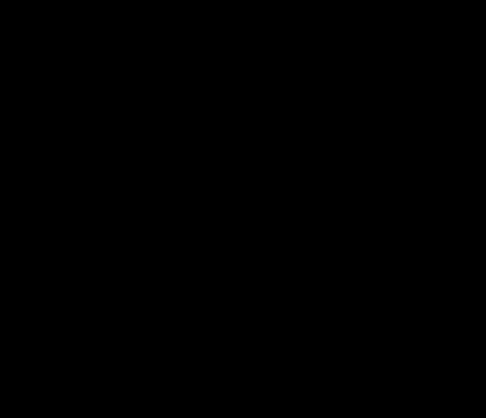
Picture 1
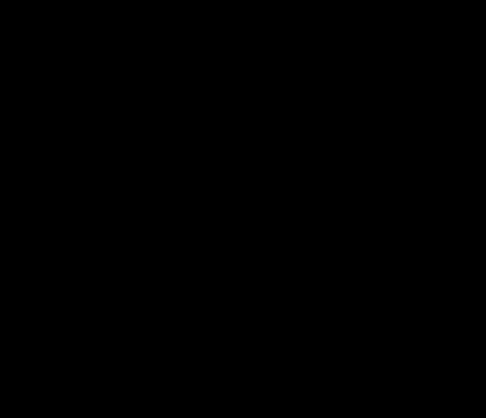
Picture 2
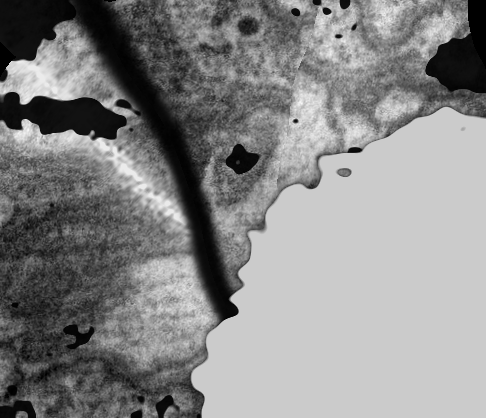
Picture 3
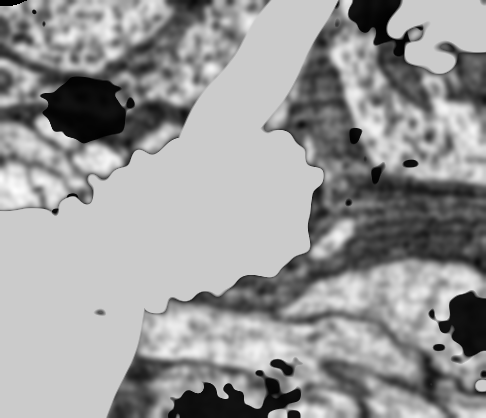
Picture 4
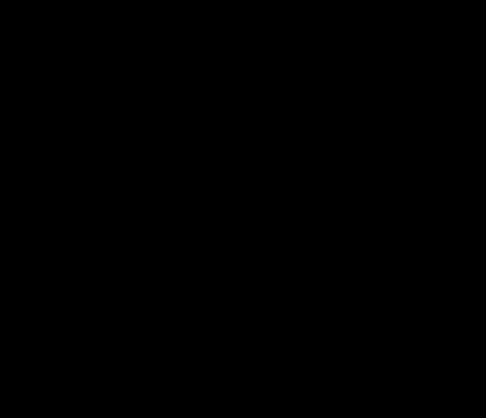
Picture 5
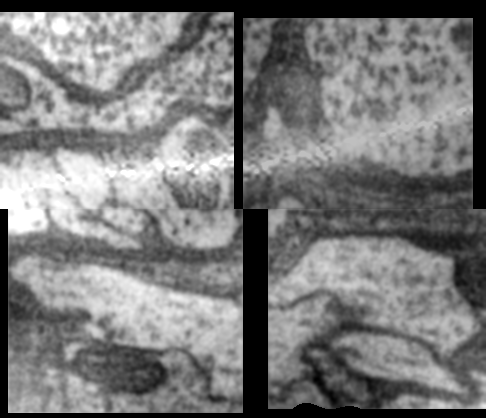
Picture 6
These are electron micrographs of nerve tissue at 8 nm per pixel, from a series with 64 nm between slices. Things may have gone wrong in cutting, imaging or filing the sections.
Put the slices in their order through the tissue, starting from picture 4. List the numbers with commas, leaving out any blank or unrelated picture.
4, 6, 3

